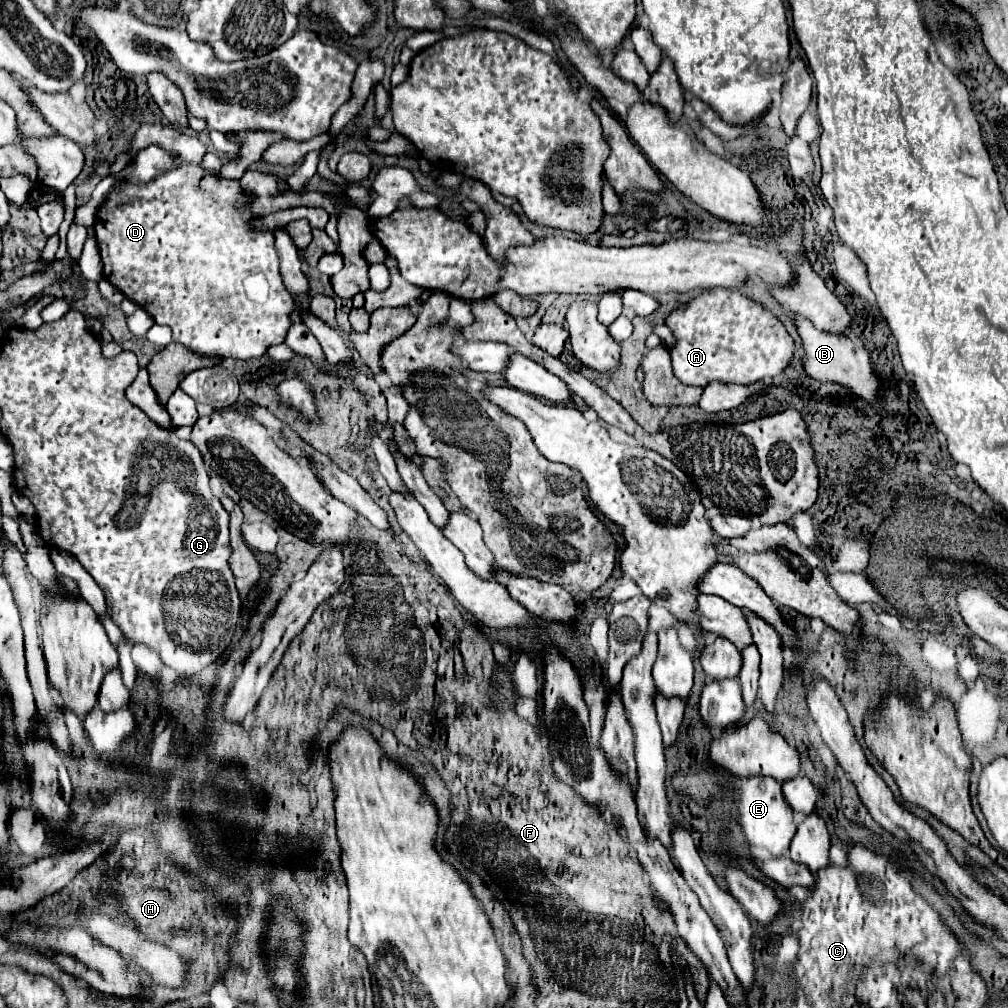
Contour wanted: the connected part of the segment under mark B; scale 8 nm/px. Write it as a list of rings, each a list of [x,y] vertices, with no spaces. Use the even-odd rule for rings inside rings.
[[[791,316],[791,318],[797,328],[797,334],[803,342],[803,368],[811,378],[821,380],[821,382],[841,384],[841,386],[849,388],[851,392],[857,392],[857,396],[861,396],[869,402],[877,398],[879,378],[871,370],[871,360],[869,360],[867,350],[863,346],[855,344],[855,340],[849,336],[849,330],[845,330],[841,334],[823,332],[823,330],[817,330],[813,326],[813,322],[809,322],[805,318],[799,318],[799,316]]]

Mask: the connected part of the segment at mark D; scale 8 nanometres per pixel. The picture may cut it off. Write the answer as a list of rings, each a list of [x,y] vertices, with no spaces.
[[[141,124],[137,128],[137,132],[131,138],[129,144],[129,156],[135,158],[137,152],[145,150],[147,146],[159,146],[165,152],[177,154],[179,164],[163,174],[159,174],[157,178],[145,182],[145,184],[131,184],[127,180],[121,180],[117,190],[113,190],[105,202],[99,206],[97,210],[97,222],[95,222],[95,238],[97,238],[97,246],[99,246],[99,254],[103,260],[103,276],[117,286],[127,298],[131,298],[135,304],[139,304],[143,310],[147,310],[153,320],[157,324],[165,324],[171,326],[173,330],[173,342],[181,342],[183,346],[189,346],[193,352],[197,354],[217,354],[223,358],[237,358],[237,360],[249,360],[249,358],[259,358],[267,352],[269,346],[273,344],[283,344],[291,322],[291,312],[295,312],[295,302],[293,298],[289,298],[289,294],[285,294],[285,286],[281,286],[281,274],[277,274],[277,250],[273,250],[273,232],[259,232],[251,226],[251,220],[255,220],[257,216],[251,214],[249,208],[239,208],[237,204],[247,204],[249,198],[245,198],[245,190],[241,188],[239,180],[223,180],[217,174],[205,170],[201,166],[203,156],[207,154],[207,146],[197,138],[197,136],[189,136],[179,132],[173,126],[165,126],[165,124]]]

